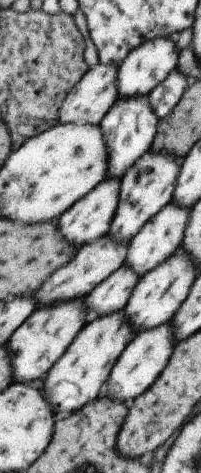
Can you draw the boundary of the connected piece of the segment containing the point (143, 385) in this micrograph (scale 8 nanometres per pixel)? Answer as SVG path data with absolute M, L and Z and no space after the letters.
M170 323L160 324L150 330L142 330L133 336L131 342L126 344L124 351L120 352L120 356L116 358L116 362L104 382L101 395L110 400L118 400L122 404L130 398L136 399L152 385L162 368L166 366L175 344Z

